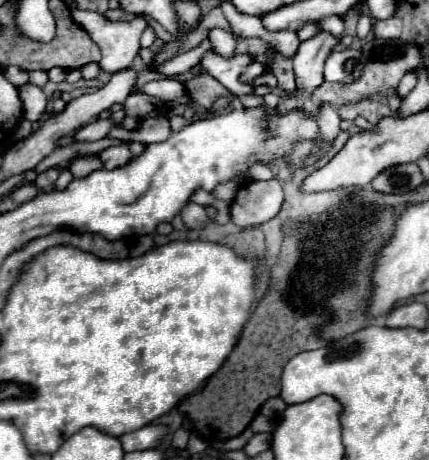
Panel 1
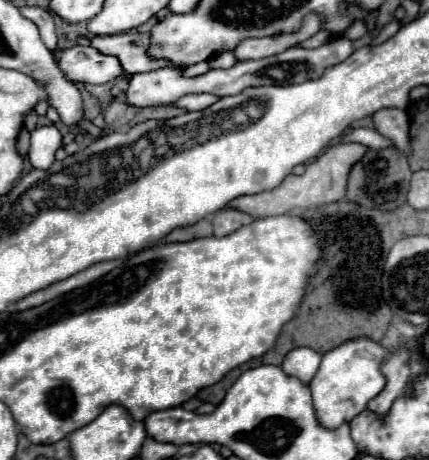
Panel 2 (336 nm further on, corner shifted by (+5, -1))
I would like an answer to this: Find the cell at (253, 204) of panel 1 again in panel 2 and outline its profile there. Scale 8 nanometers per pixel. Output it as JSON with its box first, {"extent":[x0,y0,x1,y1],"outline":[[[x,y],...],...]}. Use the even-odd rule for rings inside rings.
{"extent":[212,209,254,237],"outline":[[[222,209],[218,213],[212,215],[212,227],[214,227],[214,235],[216,237],[224,237],[224,235],[230,235],[234,233],[236,229],[244,227],[244,225],[250,225],[254,221],[254,217],[242,213],[242,211],[236,211],[236,209]]]}

